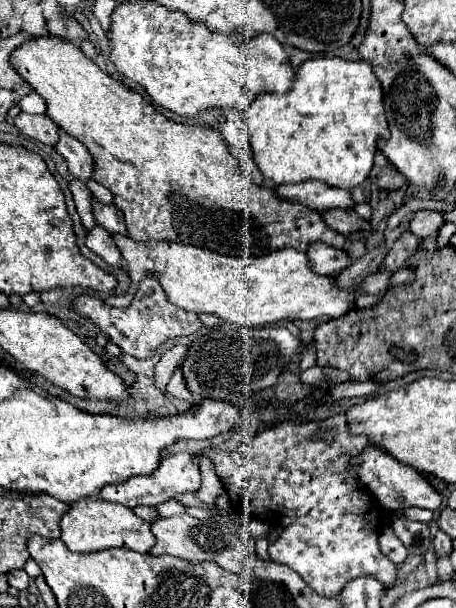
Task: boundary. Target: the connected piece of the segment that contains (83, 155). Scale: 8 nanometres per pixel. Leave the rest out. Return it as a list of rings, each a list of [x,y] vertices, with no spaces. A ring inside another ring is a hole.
[[[62,133],[60,141],[54,145],[54,149],[66,159],[68,169],[76,179],[86,183],[92,177],[92,155],[78,139]]]

